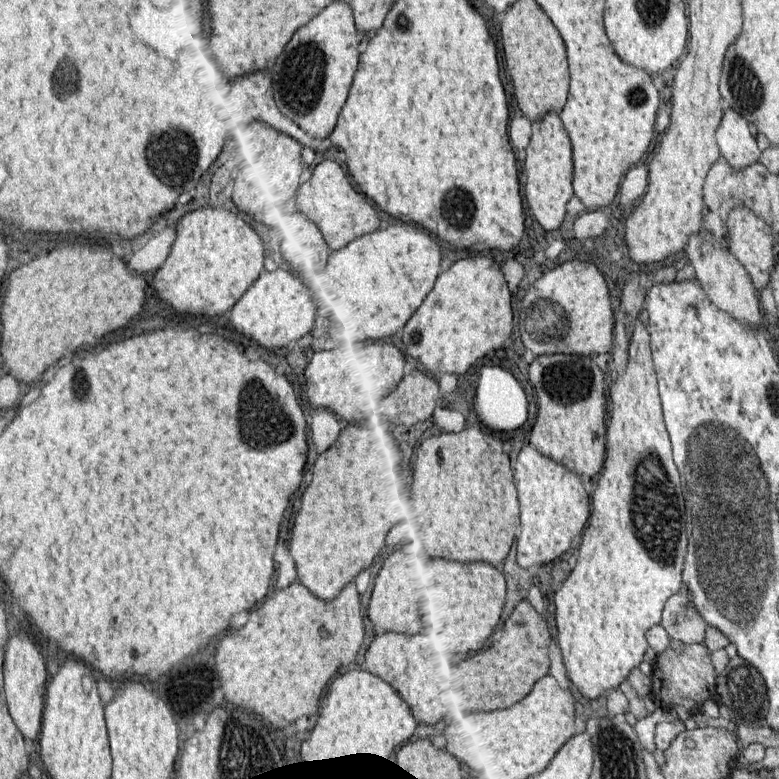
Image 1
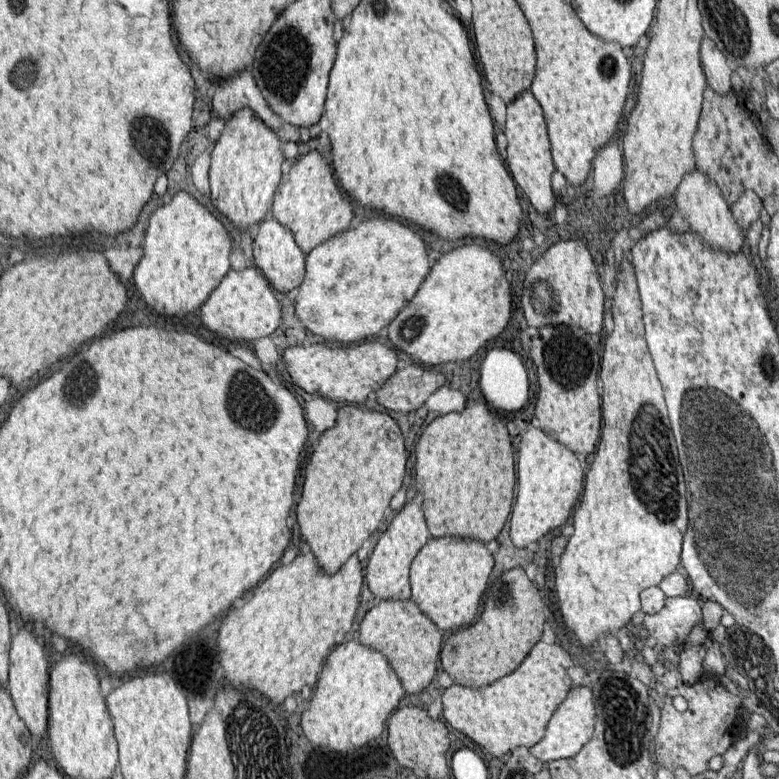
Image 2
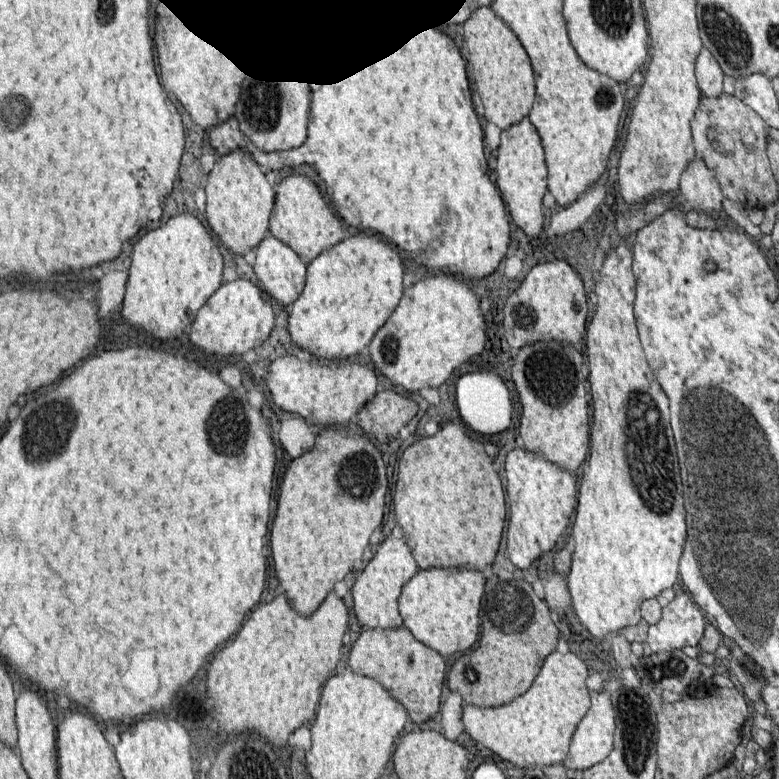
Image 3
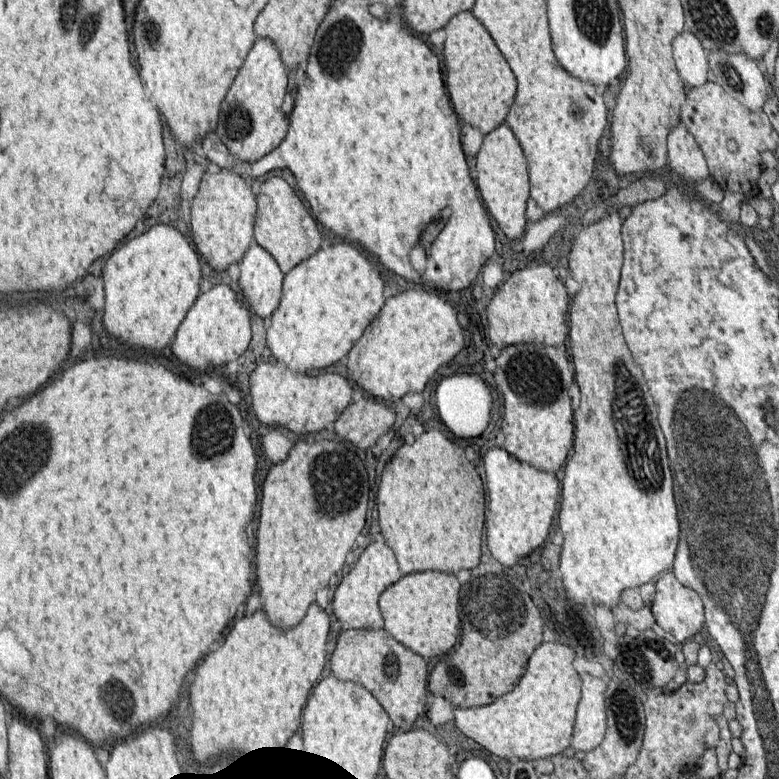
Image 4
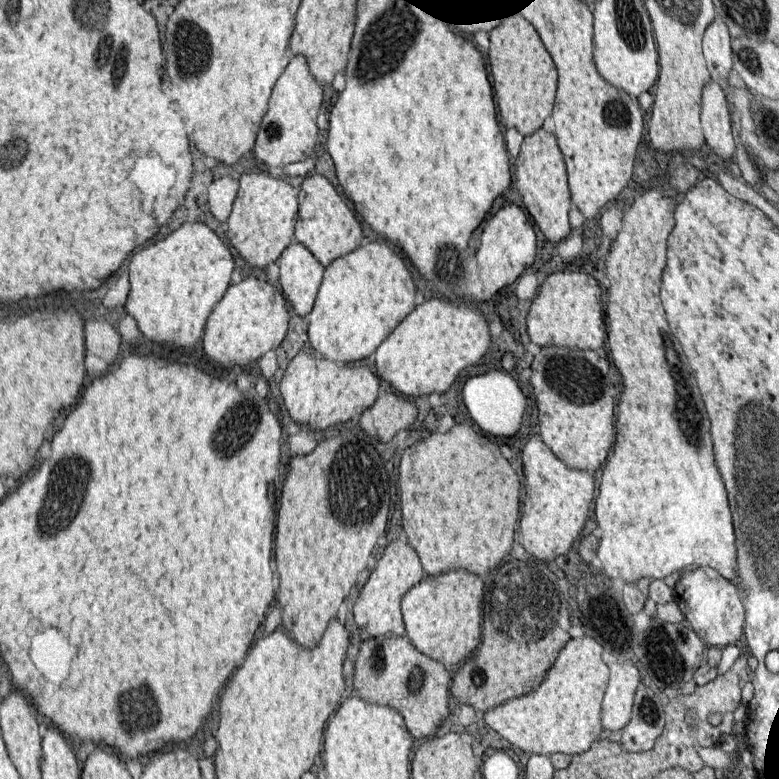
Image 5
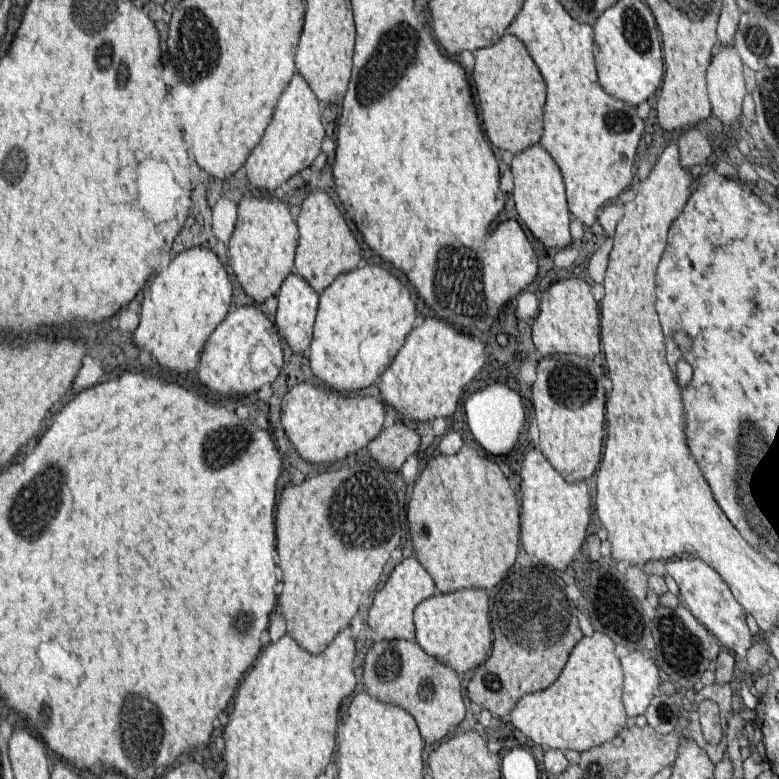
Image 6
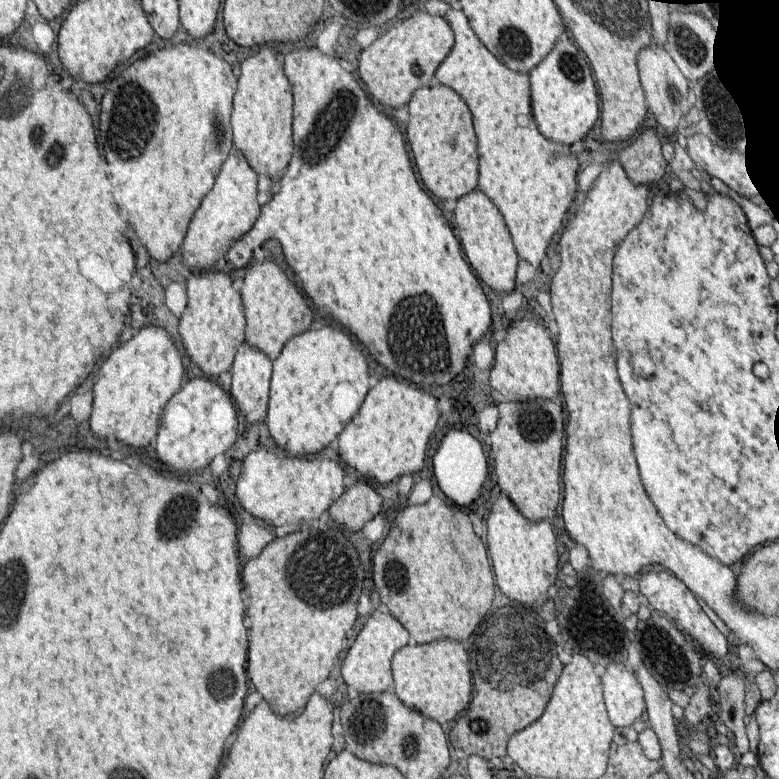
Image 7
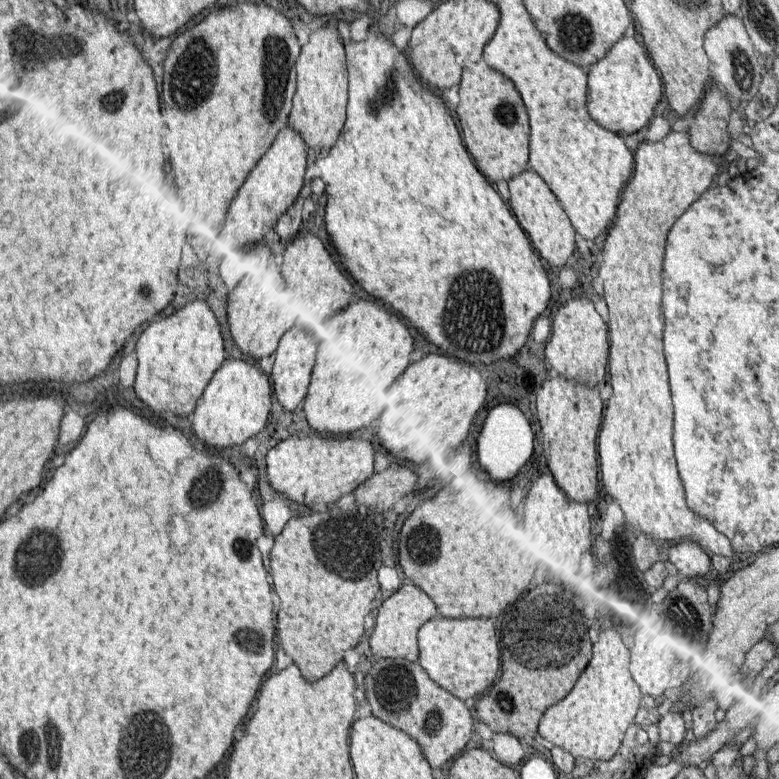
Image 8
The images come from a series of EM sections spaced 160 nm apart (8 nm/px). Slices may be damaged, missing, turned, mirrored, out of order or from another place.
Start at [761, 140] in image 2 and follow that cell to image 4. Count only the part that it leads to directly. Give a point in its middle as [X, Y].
[714, 117]

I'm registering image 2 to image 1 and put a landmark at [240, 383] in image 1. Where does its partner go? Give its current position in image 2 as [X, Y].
[229, 363]

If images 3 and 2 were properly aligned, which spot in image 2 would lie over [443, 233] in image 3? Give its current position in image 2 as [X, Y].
[461, 223]

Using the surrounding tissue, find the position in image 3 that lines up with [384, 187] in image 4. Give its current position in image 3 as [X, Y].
[403, 195]

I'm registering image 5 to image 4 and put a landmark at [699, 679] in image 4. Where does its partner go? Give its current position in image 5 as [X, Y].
[720, 674]

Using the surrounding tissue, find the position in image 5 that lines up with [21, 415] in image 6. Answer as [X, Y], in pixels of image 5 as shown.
[35, 434]

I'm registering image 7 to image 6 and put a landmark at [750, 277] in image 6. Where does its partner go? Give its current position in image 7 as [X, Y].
[699, 294]

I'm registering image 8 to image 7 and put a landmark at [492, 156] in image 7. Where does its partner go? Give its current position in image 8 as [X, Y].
[541, 126]

